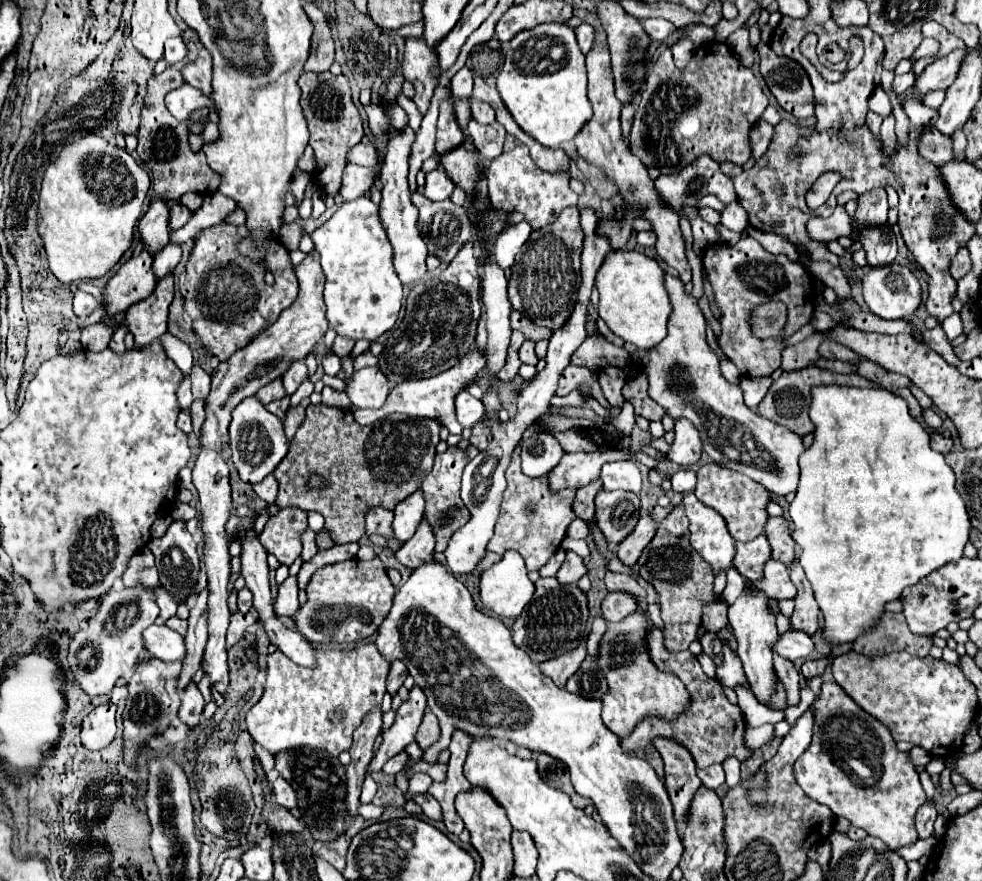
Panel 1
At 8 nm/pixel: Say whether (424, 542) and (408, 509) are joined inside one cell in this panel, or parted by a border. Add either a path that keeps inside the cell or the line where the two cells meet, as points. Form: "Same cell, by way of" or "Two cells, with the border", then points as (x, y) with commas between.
Two cells, with the border (394, 552), (399, 551), (416, 534), (416, 531), (418, 530), (418, 527), (420, 526), (420, 523), (423, 520)

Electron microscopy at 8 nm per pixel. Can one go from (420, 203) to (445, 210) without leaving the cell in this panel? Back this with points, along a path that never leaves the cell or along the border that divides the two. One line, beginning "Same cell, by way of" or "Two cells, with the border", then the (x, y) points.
Same cell, by way of (431, 209)

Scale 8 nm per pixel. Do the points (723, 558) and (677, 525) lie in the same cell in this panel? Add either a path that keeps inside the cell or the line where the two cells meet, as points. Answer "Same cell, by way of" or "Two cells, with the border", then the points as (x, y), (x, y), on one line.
Two cells, with the border (681, 504), (684, 506), (686, 515), (689, 519), (691, 546), (702, 556), (702, 559), (704, 559), (704, 561), (707, 561), (712, 566), (715, 576)

